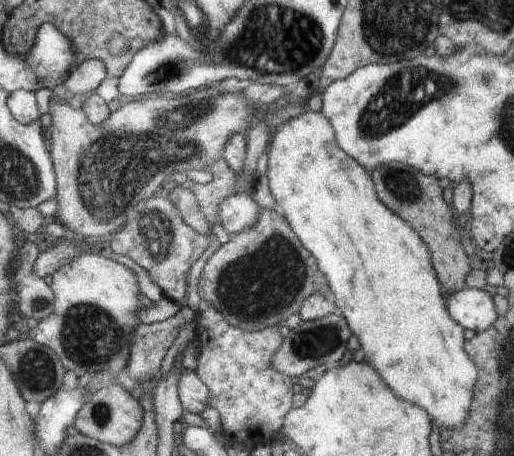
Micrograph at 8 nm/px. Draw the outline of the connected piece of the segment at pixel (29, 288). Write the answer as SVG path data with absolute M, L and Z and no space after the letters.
M27 240L22 244L25 247L21 249L20 267L16 268L18 284L21 285L18 315L40 322L53 313L56 297L49 281L34 275L33 266L39 256L37 246Z

